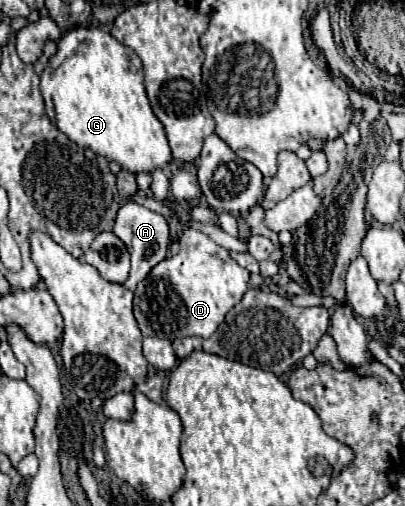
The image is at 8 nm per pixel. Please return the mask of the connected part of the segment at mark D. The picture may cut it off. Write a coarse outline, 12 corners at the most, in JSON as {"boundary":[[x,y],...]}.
{"boundary":[[204,233],[134,291],[144,337],[208,339],[250,273]]}

